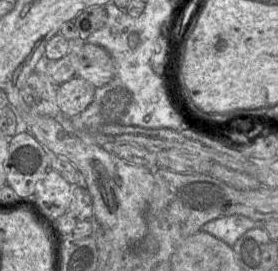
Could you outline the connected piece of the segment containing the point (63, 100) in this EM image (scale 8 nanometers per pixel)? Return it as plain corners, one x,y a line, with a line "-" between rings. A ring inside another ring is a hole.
74,77
58,86
57,102
64,118
72,119
93,101
95,87
80,77

